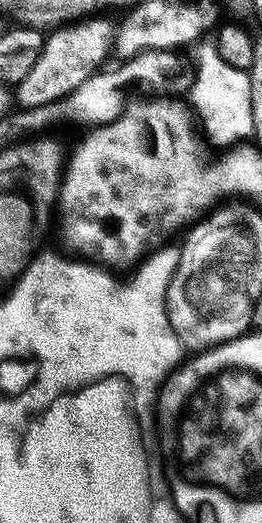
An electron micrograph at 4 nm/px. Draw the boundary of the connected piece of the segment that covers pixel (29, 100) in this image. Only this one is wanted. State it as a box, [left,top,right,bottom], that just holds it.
[18,16,112,109]

